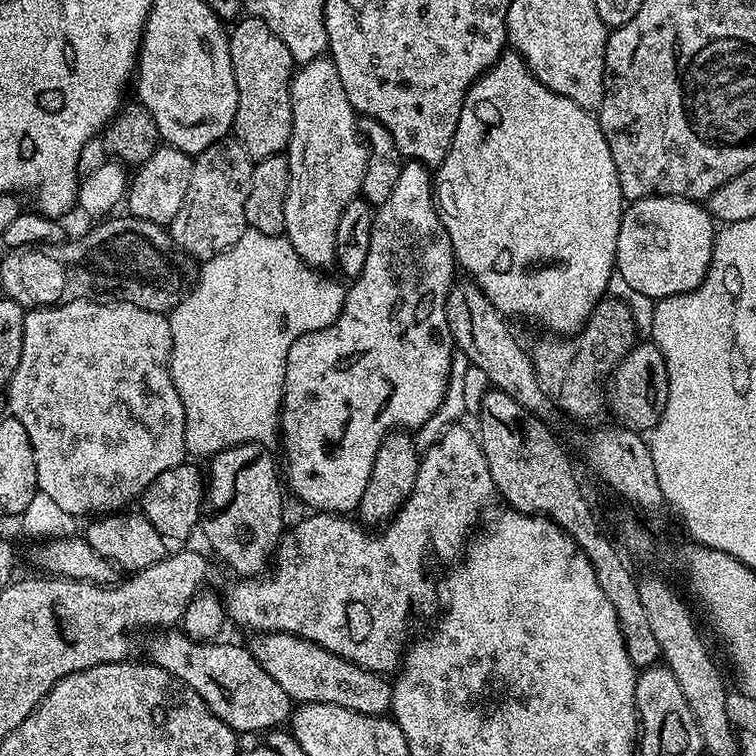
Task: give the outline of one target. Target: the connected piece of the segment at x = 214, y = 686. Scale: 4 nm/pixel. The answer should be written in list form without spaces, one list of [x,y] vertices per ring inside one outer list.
[[[171,628],[155,633],[152,640],[151,663],[190,686],[210,710],[226,726],[238,734],[244,732],[267,733],[289,723],[294,710],[293,701],[282,686],[259,666],[245,645],[215,641],[192,640],[182,630]]]

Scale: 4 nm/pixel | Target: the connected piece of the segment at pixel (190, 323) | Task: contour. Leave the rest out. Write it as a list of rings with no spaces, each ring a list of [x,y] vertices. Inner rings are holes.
[[[251,230],[242,234],[234,246],[222,250],[222,254],[212,256],[203,261],[198,268],[198,279],[192,287],[188,297],[180,303],[177,308],[172,309],[168,316],[170,322],[170,334],[172,335],[172,361],[170,370],[174,378],[174,386],[178,390],[178,398],[182,398],[182,406],[186,414],[186,449],[196,456],[211,458],[217,452],[233,448],[246,442],[256,444],[275,445],[280,430],[280,403],[284,401],[284,379],[286,378],[286,358],[290,354],[290,346],[298,342],[298,338],[307,332],[322,330],[330,326],[340,317],[340,311],[344,308],[344,297],[346,295],[345,285],[340,285],[339,279],[331,280],[330,277],[319,268],[312,268],[305,264],[304,259],[294,250],[294,246],[288,241],[288,237],[281,234],[271,236]]]

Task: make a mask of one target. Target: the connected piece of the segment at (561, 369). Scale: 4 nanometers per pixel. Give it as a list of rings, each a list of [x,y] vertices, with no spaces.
[[[605,298],[596,305],[579,332],[565,336],[544,334],[530,348],[530,355],[536,374],[553,405],[576,420],[592,420],[600,411],[605,411],[606,378],[611,377],[620,359],[637,343],[636,320],[632,317],[631,306],[620,300]]]

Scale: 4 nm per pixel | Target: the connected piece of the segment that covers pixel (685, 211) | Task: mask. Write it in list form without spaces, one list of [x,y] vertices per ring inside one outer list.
[[[651,196],[631,201],[625,207],[618,230],[615,271],[619,279],[621,276],[638,295],[645,296],[649,302],[689,292],[700,285],[710,266],[717,231],[717,225],[703,203],[682,200],[678,196]]]

